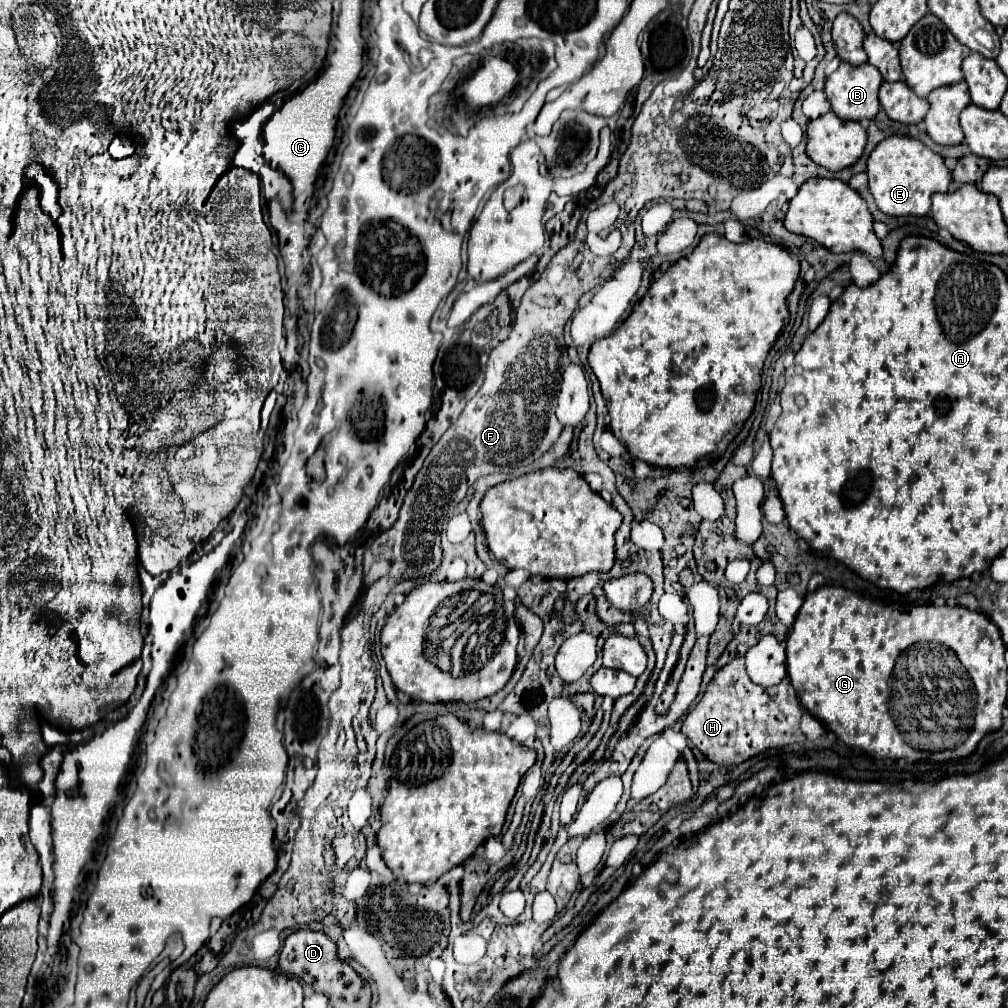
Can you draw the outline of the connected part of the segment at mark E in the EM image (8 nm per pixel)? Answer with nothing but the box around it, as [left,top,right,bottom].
[866,135,950,217]

